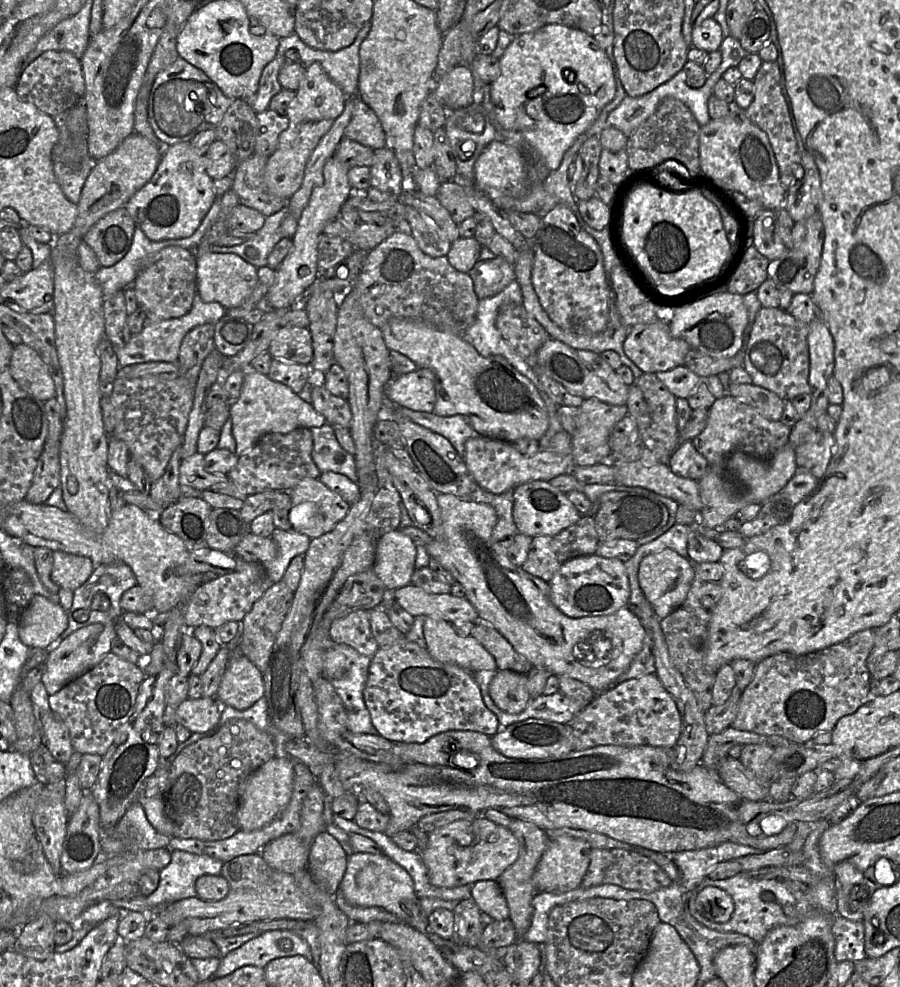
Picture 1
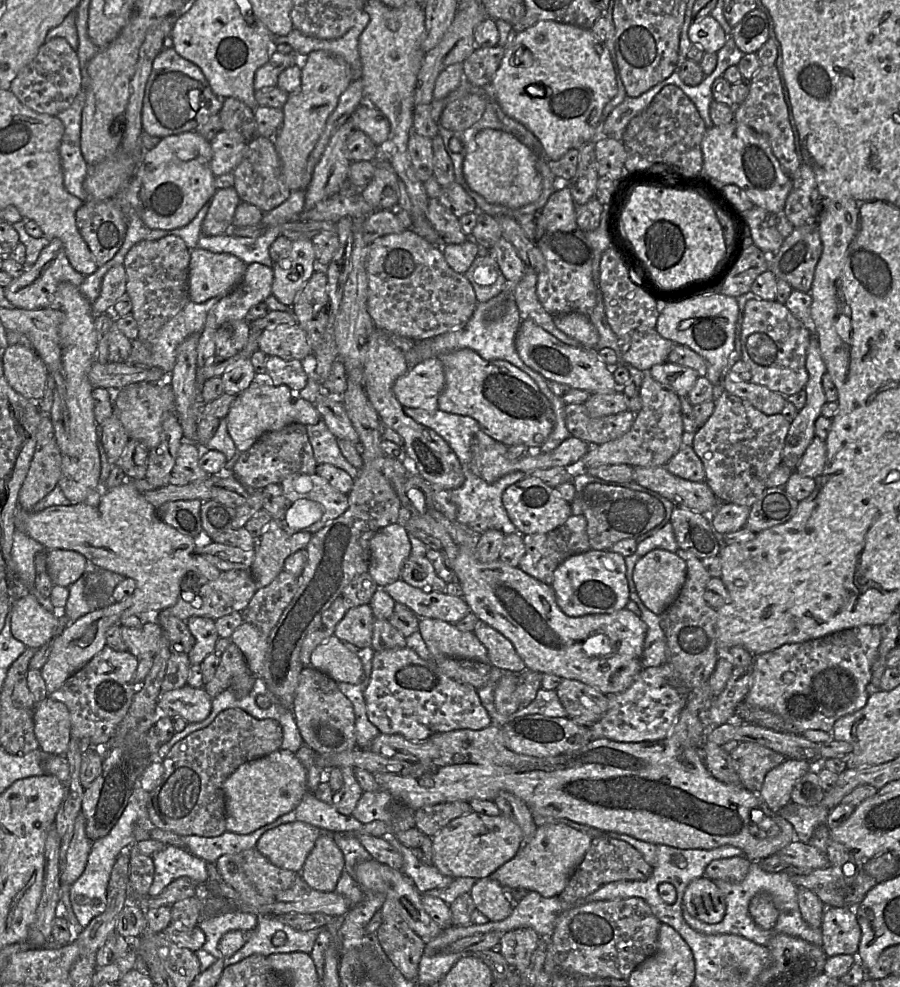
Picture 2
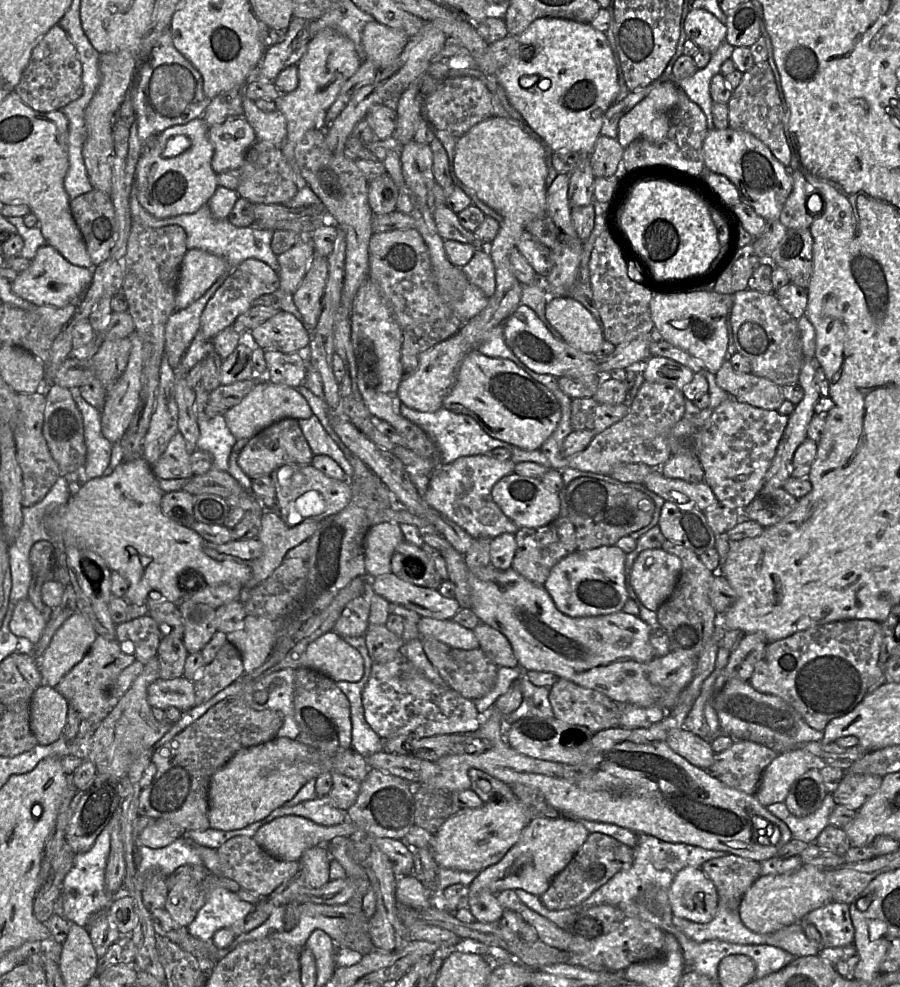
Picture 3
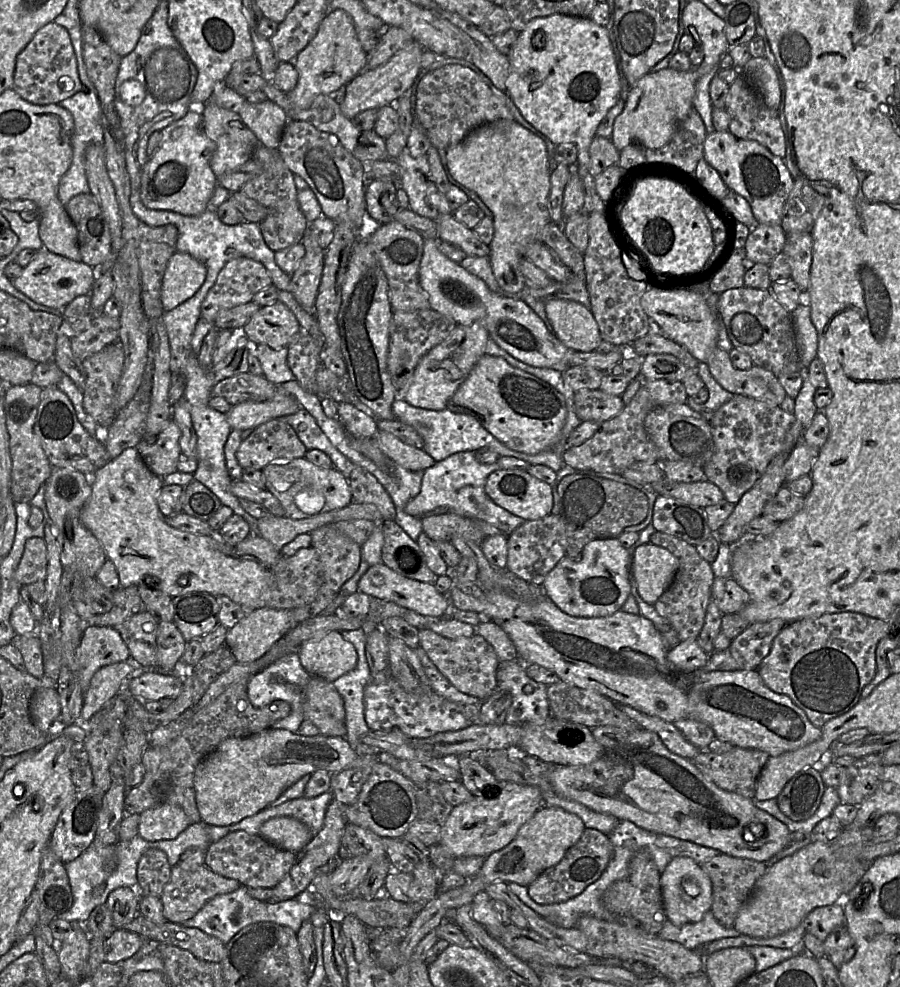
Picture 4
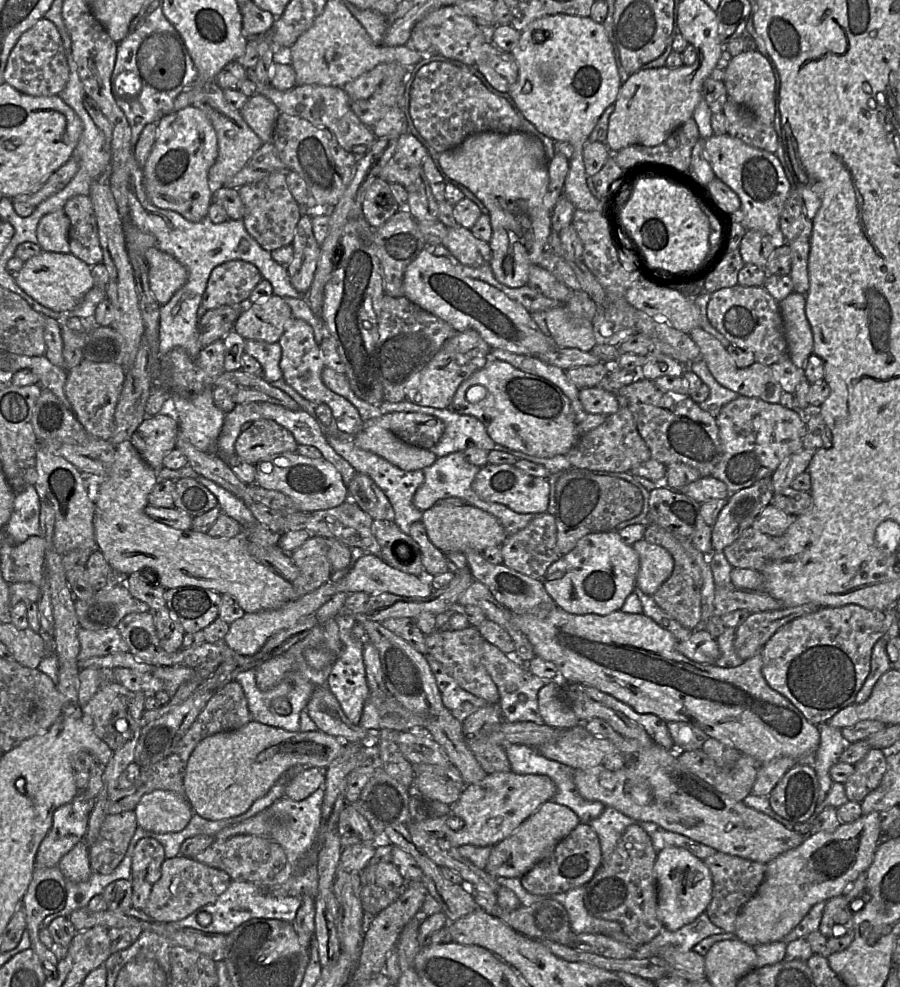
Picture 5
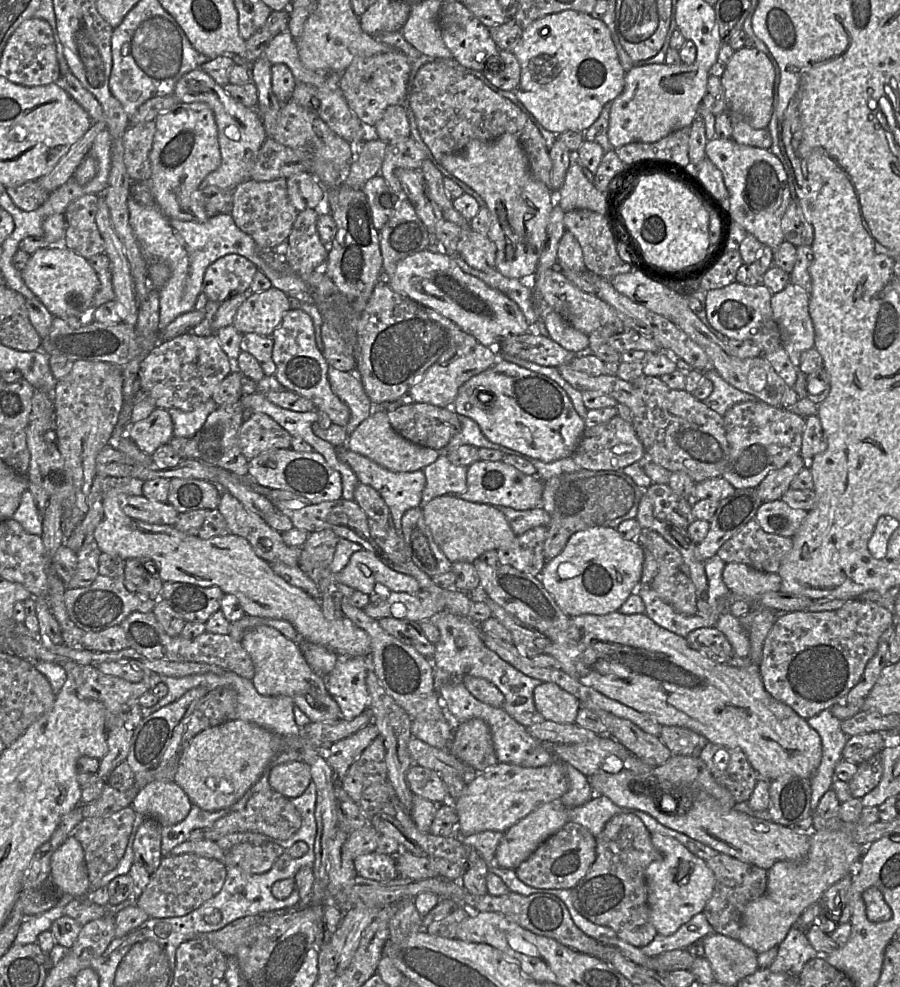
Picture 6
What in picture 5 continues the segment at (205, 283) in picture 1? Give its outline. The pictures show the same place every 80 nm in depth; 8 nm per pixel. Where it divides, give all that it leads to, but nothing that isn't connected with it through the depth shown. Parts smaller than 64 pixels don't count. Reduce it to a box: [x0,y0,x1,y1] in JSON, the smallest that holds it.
[145,248,187,305]

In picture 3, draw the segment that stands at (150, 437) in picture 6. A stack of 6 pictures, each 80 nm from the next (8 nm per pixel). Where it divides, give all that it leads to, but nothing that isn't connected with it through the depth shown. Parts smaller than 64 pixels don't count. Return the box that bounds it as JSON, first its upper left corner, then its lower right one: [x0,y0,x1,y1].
[151,432,194,479]

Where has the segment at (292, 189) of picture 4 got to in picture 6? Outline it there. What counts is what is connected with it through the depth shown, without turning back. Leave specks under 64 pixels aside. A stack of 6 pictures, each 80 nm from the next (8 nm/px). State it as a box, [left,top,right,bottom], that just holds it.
[231,178,298,250]

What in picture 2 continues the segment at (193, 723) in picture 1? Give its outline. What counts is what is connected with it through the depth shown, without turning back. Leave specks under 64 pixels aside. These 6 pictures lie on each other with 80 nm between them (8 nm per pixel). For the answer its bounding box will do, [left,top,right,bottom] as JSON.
[157,684,212,723]

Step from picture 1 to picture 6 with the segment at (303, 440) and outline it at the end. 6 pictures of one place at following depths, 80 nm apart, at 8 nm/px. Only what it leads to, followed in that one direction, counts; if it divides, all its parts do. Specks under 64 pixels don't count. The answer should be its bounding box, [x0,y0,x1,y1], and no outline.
[238,413,292,460]

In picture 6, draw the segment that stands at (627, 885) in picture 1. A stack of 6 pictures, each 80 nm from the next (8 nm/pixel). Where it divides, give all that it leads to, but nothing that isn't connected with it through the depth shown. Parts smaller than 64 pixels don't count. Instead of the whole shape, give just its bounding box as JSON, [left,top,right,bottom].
[515,821,595,889]

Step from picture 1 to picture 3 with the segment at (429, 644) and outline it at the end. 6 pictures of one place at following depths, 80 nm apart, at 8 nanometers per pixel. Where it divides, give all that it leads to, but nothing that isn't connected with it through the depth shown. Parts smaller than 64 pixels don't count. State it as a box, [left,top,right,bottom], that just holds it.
[417,617,479,650]

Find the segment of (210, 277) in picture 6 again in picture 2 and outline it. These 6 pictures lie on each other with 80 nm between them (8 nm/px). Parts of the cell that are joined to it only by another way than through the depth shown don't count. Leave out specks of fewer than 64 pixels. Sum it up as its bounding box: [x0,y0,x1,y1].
[197,262,274,367]

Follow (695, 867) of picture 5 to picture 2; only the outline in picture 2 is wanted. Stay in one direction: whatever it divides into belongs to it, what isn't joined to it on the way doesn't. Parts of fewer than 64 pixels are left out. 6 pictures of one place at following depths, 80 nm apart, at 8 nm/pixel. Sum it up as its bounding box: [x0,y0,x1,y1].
[683,875,726,924]

